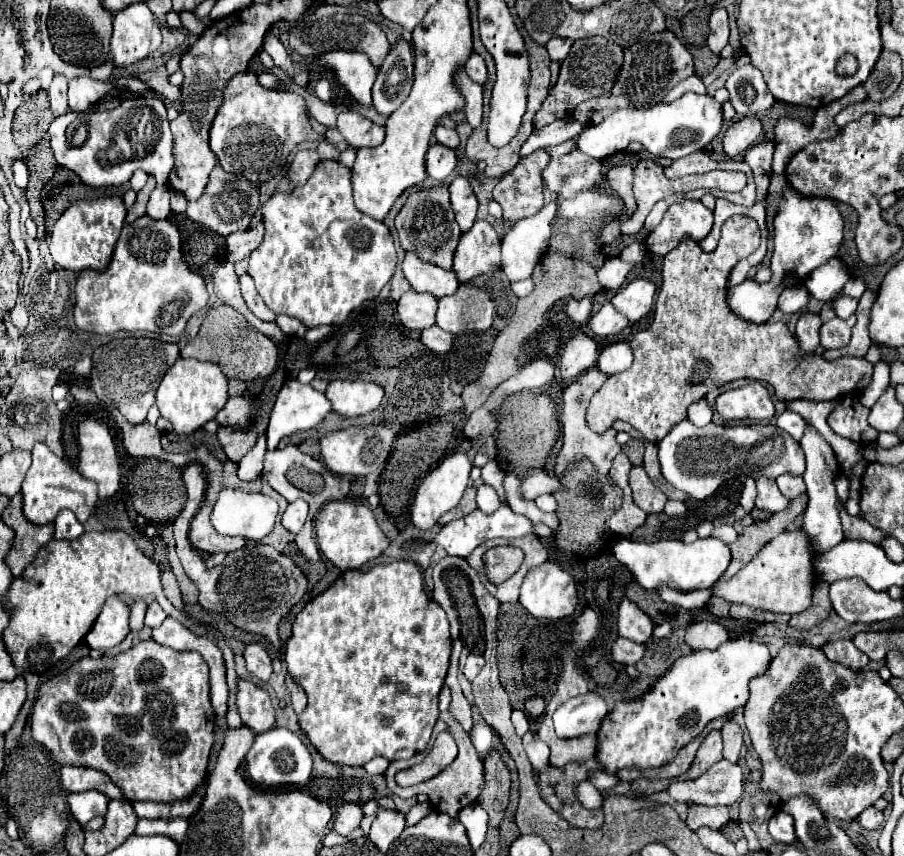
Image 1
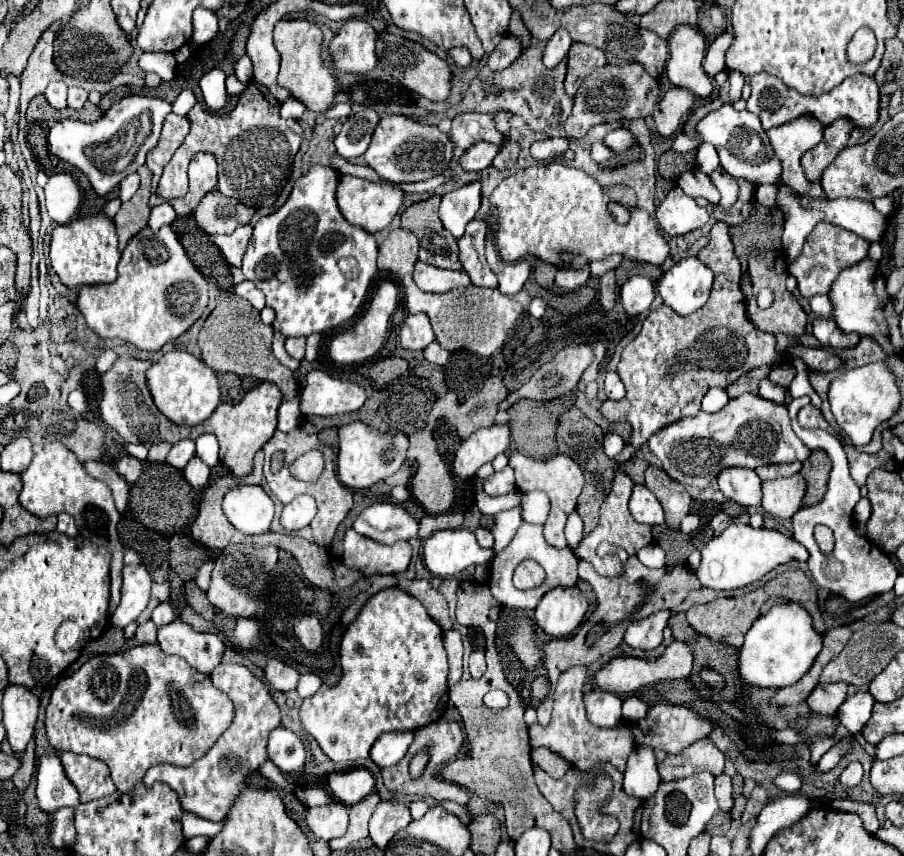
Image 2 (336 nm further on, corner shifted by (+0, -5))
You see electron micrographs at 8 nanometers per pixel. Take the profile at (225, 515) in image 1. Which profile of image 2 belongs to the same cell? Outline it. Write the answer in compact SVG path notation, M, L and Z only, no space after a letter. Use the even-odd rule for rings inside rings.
M239 484L223 494L227 520L243 534L265 534L273 520L273 500L261 486Z

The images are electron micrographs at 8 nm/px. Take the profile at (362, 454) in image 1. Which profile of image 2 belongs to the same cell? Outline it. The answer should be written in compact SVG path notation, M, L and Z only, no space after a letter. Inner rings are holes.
M349 422L339 428L337 476L347 488L369 488L371 484L381 482L399 470L399 466L405 462L407 446L409 440L405 434L381 434L363 422Z

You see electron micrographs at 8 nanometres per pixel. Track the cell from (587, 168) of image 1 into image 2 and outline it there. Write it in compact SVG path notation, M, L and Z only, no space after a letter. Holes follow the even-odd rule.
M547 138L547 140L537 140L531 144L531 156L539 162L551 162L555 156L563 154L569 148L567 138Z

